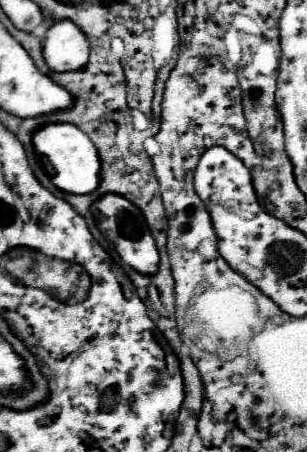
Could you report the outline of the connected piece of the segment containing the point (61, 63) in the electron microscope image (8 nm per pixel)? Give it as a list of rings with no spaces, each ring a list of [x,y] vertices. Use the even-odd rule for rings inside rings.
[[[68,18],[56,20],[42,38],[42,54],[52,72],[80,70],[88,62],[90,42]]]

